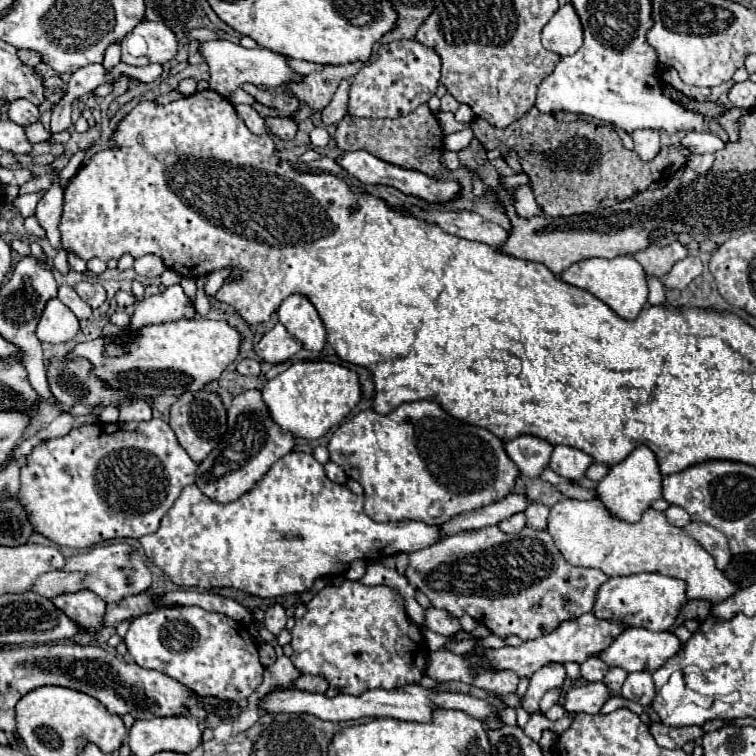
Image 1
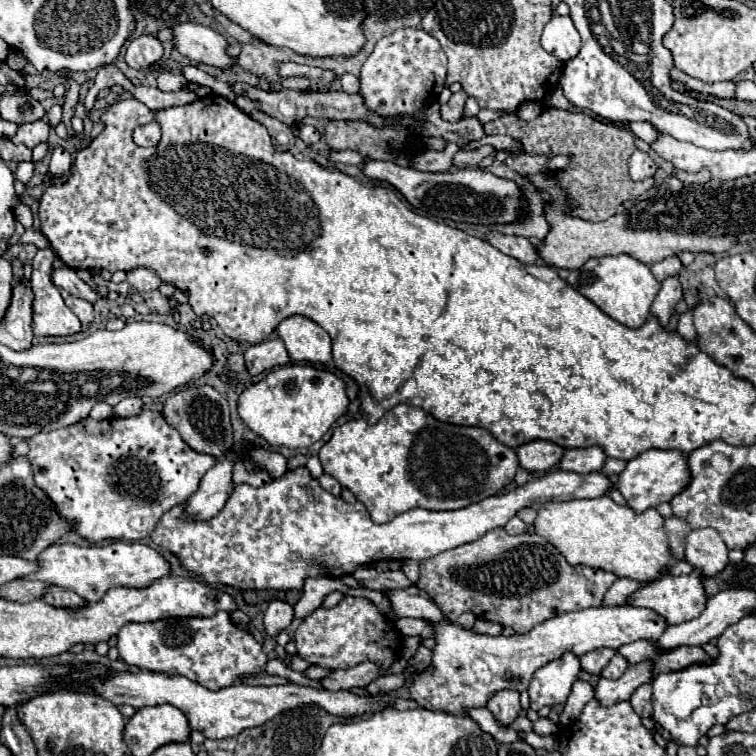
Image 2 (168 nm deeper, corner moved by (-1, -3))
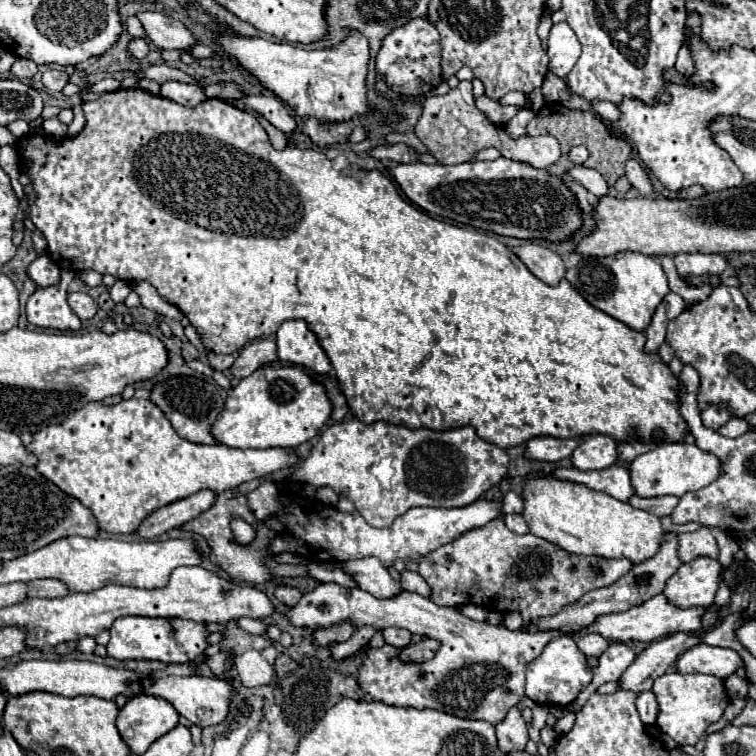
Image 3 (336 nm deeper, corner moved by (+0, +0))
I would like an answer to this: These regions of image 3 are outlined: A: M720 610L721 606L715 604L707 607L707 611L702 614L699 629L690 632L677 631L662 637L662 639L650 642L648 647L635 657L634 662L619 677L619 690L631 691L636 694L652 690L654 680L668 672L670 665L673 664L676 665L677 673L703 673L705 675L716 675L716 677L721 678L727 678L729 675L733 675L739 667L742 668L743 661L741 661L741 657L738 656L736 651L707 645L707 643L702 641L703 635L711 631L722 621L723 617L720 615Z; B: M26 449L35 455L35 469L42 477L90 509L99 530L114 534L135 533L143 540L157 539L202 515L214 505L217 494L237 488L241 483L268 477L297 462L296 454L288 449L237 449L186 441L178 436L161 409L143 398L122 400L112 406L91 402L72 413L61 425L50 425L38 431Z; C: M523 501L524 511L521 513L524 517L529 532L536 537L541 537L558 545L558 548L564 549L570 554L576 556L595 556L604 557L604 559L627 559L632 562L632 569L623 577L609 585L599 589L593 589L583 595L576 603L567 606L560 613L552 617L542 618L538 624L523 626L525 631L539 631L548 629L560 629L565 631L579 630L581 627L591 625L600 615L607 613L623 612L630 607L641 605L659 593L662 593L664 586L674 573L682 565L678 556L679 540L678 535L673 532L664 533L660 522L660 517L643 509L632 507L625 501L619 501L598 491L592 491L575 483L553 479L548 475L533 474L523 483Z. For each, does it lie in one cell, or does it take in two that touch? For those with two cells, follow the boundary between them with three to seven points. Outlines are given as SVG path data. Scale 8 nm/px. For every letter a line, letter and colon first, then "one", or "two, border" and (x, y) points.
A: two, border (702, 643), (698, 642), (690, 646), (674, 661), (675, 663)
B: two, border (217, 493), (208, 488), (201, 488), (180, 500), (155, 508), (137, 527), (137, 533)
C: two, border (665, 533), (662, 536), (658, 550), (650, 558), (632, 566)

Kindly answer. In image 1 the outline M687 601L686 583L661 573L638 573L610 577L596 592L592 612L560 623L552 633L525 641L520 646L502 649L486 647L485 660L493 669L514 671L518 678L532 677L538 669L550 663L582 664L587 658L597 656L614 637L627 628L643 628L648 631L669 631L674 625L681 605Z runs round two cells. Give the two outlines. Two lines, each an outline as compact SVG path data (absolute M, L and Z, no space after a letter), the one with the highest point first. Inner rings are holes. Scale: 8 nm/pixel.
M638 573L610 577L596 592L592 614L605 621L623 623L627 628L643 628L648 631L669 631L674 625L681 605L687 601L686 583L661 573Z
M592 612L574 618L572 621L560 623L552 633L537 637L533 641L525 641L520 646L507 646L502 649L489 649L486 647L485 660L493 669L514 671L518 678L532 677L538 669L550 663L569 664L576 662L582 664L587 658L597 656L620 632L627 629L623 623L605 621L597 618Z

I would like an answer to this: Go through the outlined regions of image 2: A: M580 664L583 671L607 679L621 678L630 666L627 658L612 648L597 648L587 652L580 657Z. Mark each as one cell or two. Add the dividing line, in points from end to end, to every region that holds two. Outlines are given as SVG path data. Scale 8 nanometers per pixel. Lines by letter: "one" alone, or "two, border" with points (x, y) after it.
A: two, border (615, 652), (599, 672), (599, 676)

